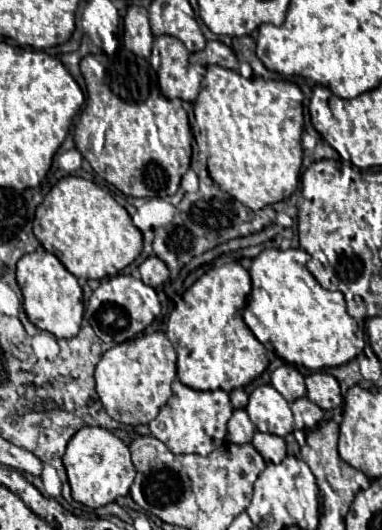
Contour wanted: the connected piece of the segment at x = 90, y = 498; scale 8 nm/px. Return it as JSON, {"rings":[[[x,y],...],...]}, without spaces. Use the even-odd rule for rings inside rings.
{"rings":[[[84,426],[70,438],[64,452],[64,468],[72,488],[72,498],[90,508],[100,508],[114,502],[118,496],[126,496],[136,476],[128,446],[110,430],[98,426]]]}

